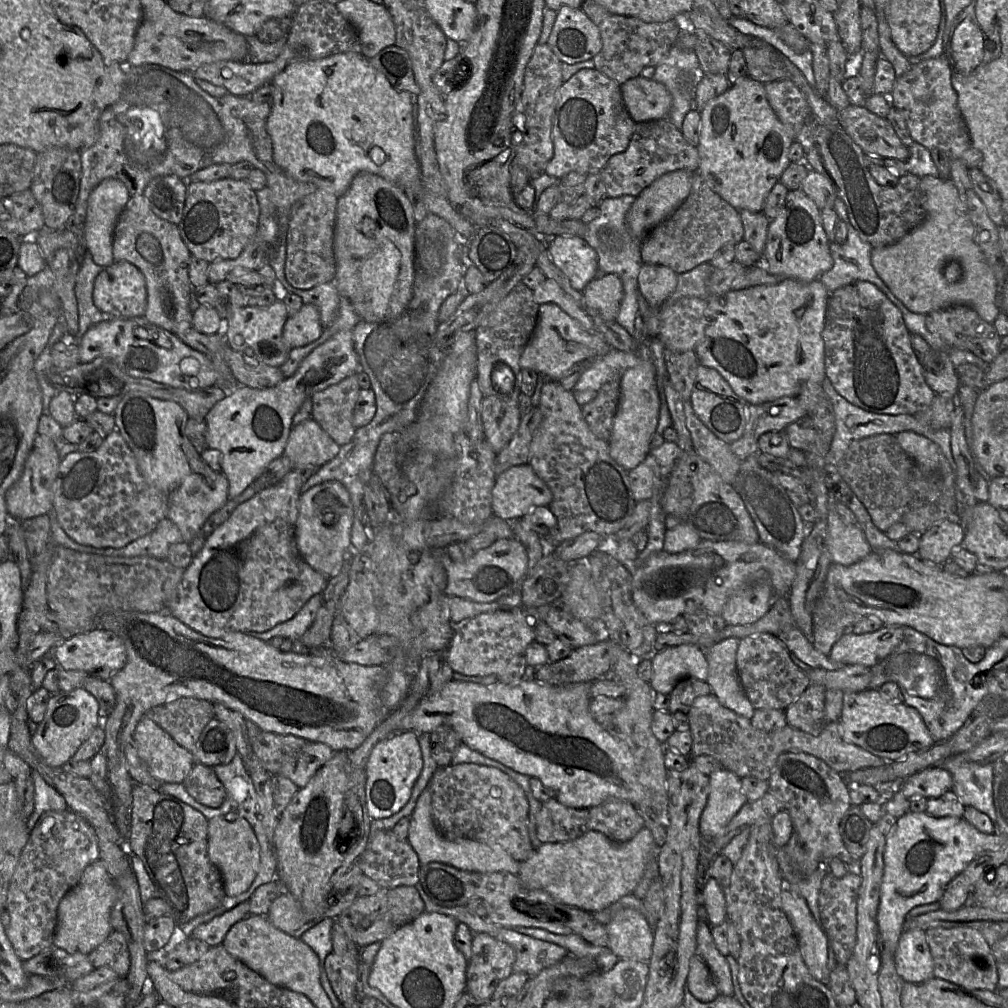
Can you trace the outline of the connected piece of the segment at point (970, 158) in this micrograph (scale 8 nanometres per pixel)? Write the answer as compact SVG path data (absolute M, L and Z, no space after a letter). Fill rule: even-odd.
M944 55L927 59L913 64L906 73L897 77L888 97L892 106L904 116L910 136L915 142L928 150L942 150L951 159L962 160L968 169L980 168L983 155L972 144L951 77L951 66Z

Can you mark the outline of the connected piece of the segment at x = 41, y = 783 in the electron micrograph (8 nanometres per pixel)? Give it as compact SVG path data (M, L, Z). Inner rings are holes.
M32 769L31 776L35 786L35 807L32 815L27 820L29 832L46 812L68 810L65 798L46 782L41 773Z

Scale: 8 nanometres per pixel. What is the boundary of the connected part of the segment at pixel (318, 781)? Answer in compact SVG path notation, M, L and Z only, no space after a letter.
M336 751L292 798L279 816L273 838L277 858L276 880L311 916L325 912L325 899L336 882L363 853L370 836L365 769L354 768L351 751Z

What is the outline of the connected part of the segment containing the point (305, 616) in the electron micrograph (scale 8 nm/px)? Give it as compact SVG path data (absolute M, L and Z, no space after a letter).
M322 593L315 594L305 603L301 610L293 618L276 625L275 627L266 632L244 633L261 639L267 643L269 643L269 641L274 637L286 637L292 640L300 639L301 636L313 623L317 611L320 607L321 601Z

